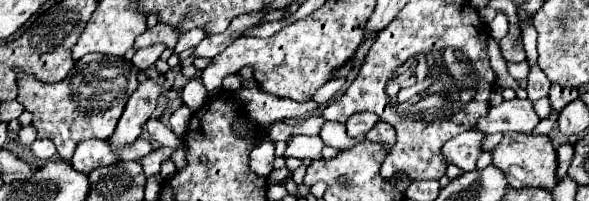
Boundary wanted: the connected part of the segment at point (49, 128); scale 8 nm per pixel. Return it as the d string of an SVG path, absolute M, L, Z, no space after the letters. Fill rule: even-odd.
M86 55L84 59L80 59L76 65L76 73L76 77L68 77L58 83L44 83L26 73L18 77L18 103L22 103L24 109L32 113L32 127L38 131L38 139L52 139L62 159L70 159L74 147L84 139L108 139L116 129L128 97L138 85L138 69L132 63L128 71L126 61L112 61L102 55ZM94 67L98 71L92 71ZM86 71L90 71L88 77L84 75ZM78 79L82 79L82 83L78 89L74 89Z

